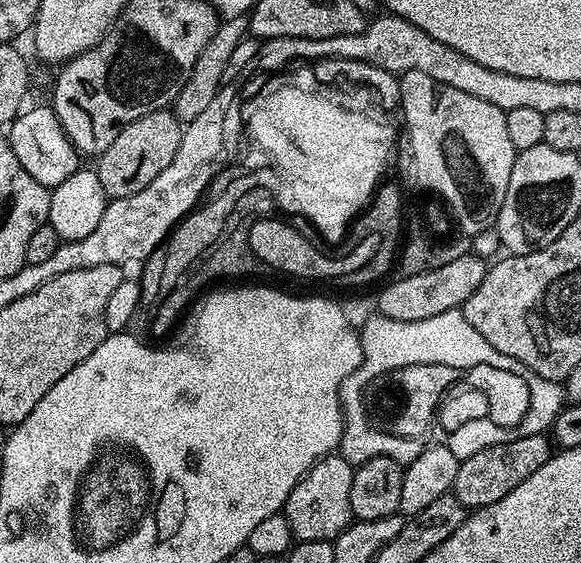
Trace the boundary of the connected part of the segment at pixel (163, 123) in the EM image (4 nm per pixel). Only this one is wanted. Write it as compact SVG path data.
M171 110L150 112L125 125L117 138L113 138L113 146L103 152L103 165L97 168L107 197L111 200L123 199L144 190L172 162L181 145L183 131L184 125Z

